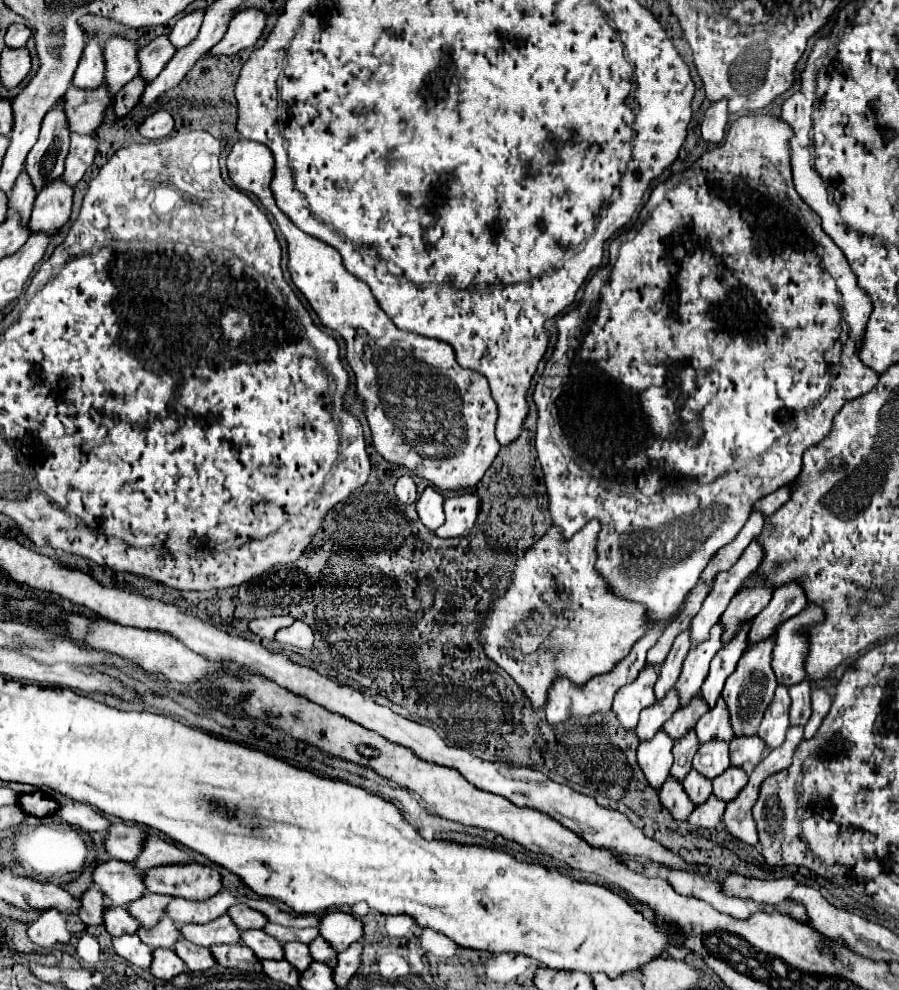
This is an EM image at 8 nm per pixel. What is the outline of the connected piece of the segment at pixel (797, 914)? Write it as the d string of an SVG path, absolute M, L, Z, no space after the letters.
M784 902L784 904L776 906L776 910L780 910L782 914L792 916L792 918L794 918L794 920L798 920L798 922L808 922L806 912L804 912L804 908L802 908L800 904L790 904L790 902Z

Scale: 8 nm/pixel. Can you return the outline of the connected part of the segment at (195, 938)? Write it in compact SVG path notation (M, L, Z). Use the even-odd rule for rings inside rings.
M228 914L208 924L184 924L180 932L184 932L186 940L198 946L204 946L204 948L210 948L216 944L238 944L240 942L240 930L236 928L236 924L232 922Z

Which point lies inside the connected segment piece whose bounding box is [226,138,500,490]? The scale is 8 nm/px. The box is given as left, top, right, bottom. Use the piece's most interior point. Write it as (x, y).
(426, 413)

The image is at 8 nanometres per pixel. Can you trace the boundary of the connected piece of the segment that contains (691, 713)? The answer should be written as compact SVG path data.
M696 694L688 704L678 706L678 710L672 714L672 718L664 724L664 730L674 738L682 738L692 726L696 726L696 720L708 710L708 702L704 702L702 694Z

